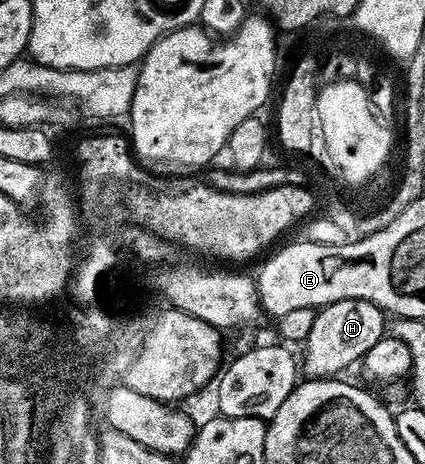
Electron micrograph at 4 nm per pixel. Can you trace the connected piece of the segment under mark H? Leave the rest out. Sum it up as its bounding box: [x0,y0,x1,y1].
[301,299,387,378]

